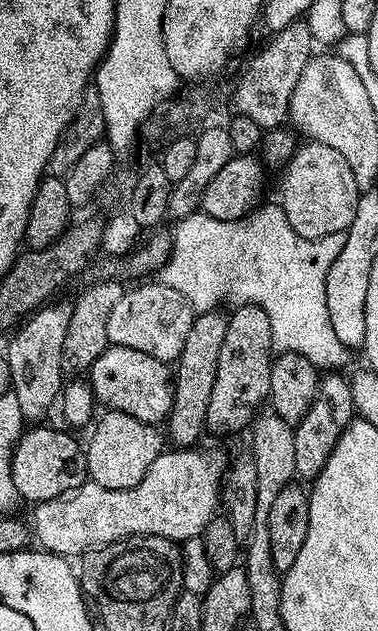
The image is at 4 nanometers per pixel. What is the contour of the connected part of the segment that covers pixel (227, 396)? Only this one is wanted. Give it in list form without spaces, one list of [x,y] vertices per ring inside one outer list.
[[[243,303],[233,308],[228,315],[228,330],[224,332],[224,345],[220,345],[220,361],[216,361],[216,381],[212,385],[212,395],[208,400],[206,414],[207,428],[214,431],[242,431],[253,424],[264,400],[270,393],[270,365],[272,352],[272,327],[268,325],[268,315],[251,303]]]

